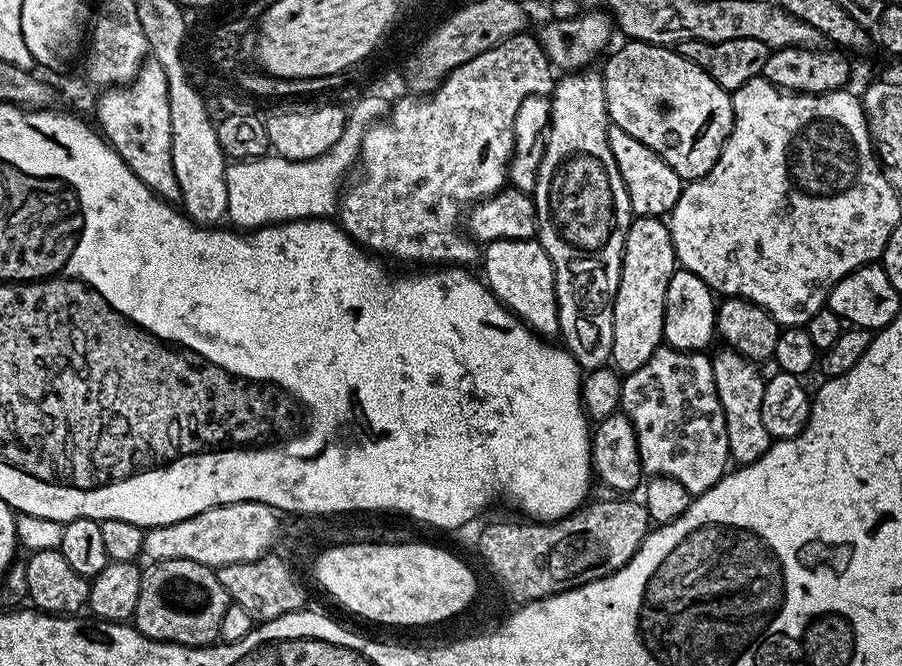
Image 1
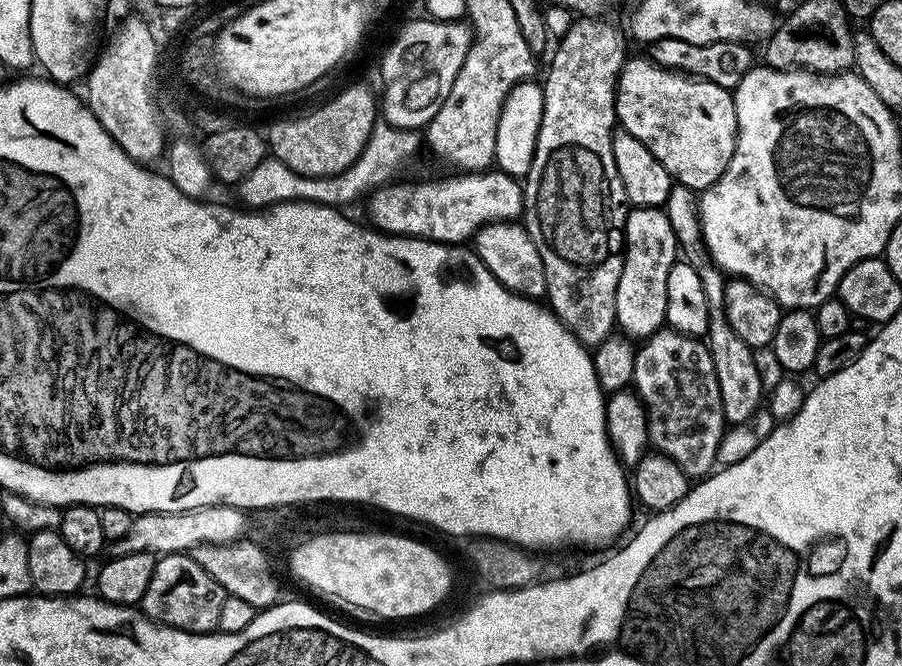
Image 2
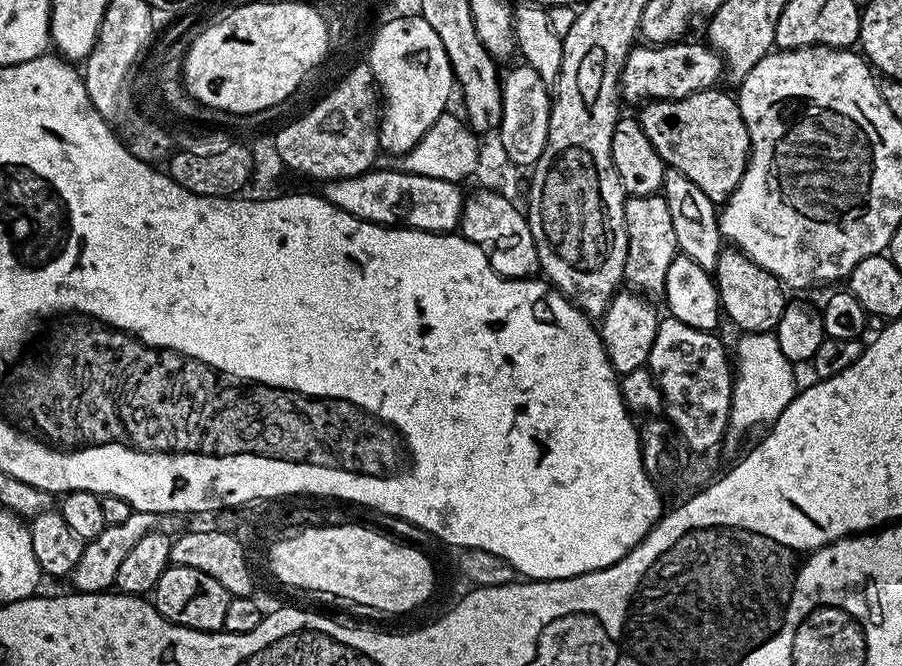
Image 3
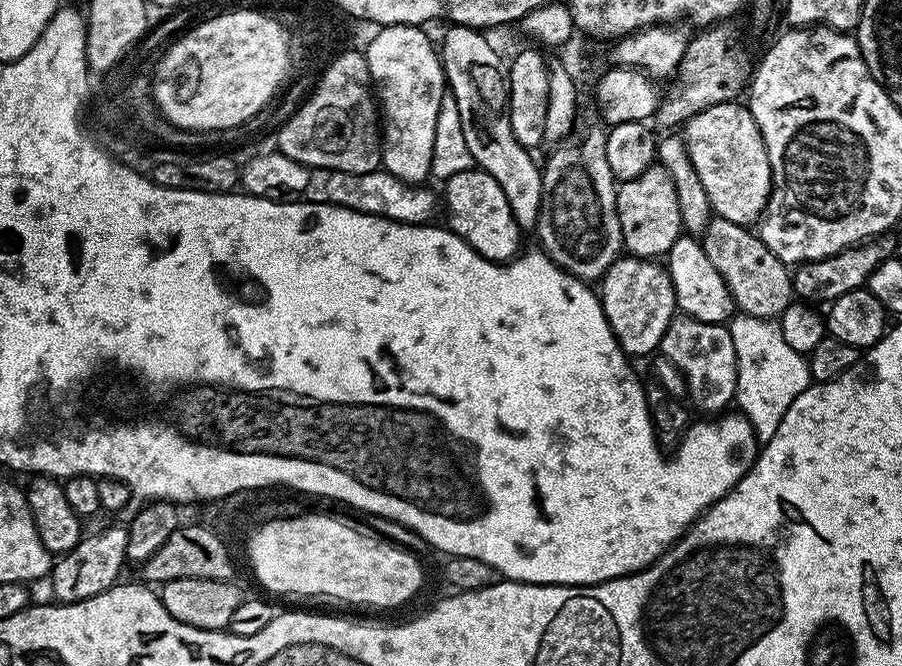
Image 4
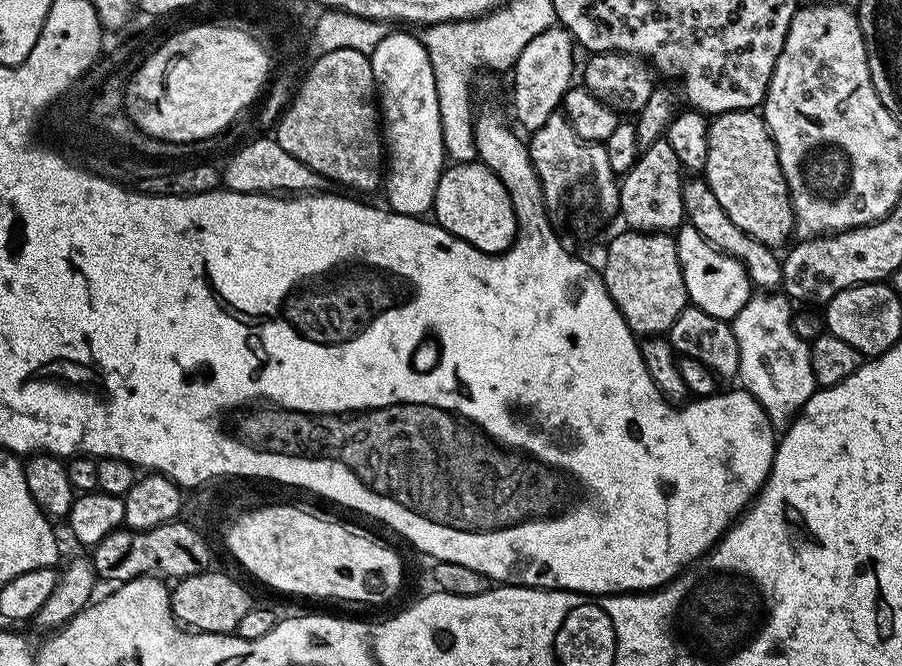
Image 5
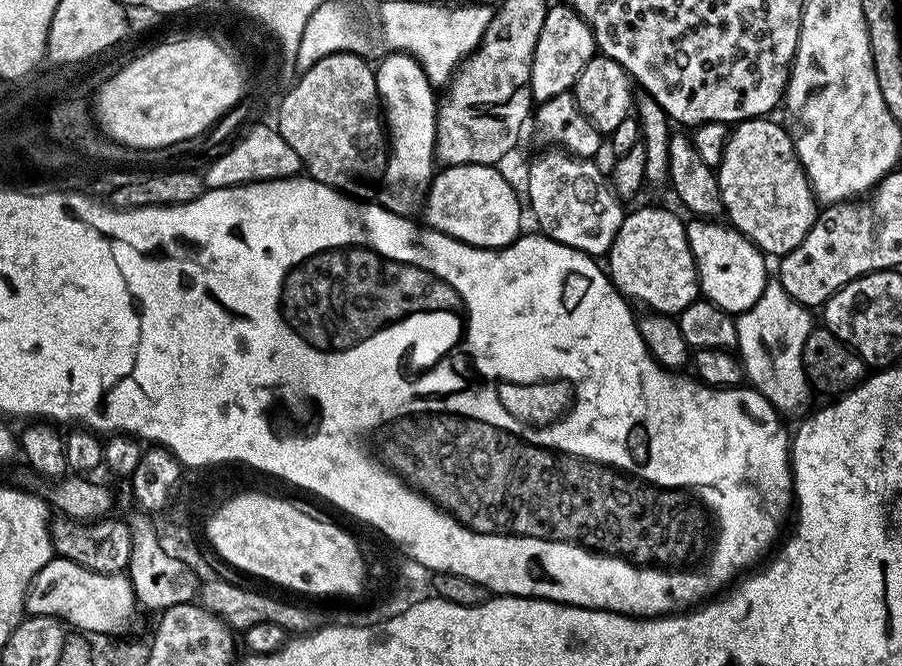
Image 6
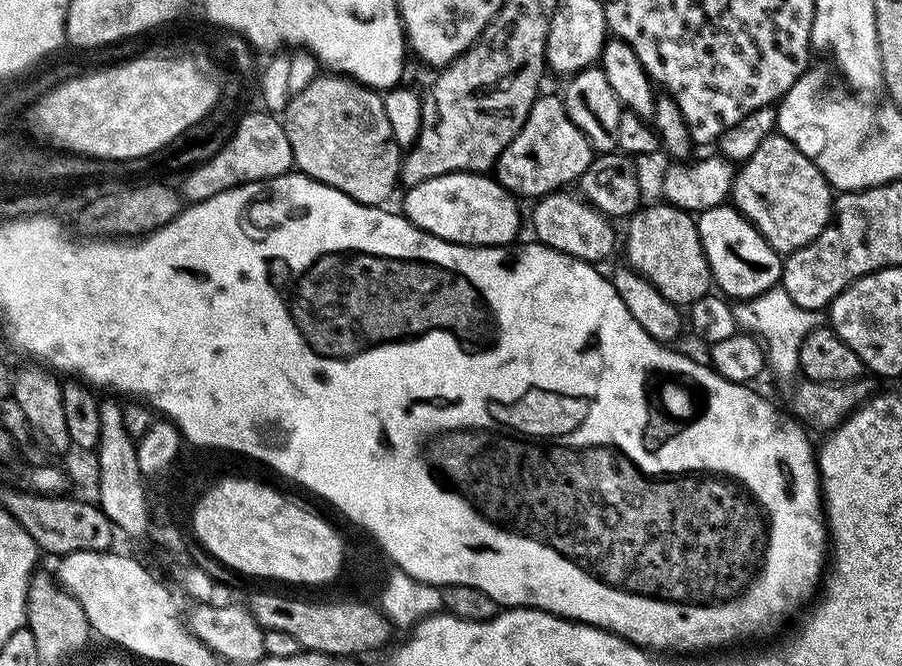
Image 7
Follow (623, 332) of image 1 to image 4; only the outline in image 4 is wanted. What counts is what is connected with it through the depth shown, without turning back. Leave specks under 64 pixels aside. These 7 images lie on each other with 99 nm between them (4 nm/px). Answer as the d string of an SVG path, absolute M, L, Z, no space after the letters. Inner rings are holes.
M659 162L651 164L638 178L630 178L617 187L616 209L622 248L627 255L641 256L643 260L667 257L670 246L682 235L674 179Z

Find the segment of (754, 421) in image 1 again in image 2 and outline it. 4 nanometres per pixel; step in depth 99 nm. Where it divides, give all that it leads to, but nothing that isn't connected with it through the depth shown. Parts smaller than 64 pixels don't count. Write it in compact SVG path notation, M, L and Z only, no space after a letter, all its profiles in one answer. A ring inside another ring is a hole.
M675 185L664 209L667 217L670 218L671 226L674 227L677 245L683 257L694 267L695 273L701 279L702 290L705 291L708 318L706 343L714 358L714 374L718 374L718 390L722 394L724 419L732 426L745 423L761 407L766 389L762 378L759 377L758 366L755 364L755 351L750 346L746 346L746 342L742 342L738 334L734 334L734 329L726 318L724 309L726 276L709 258L708 251L704 247L697 195L693 189Z

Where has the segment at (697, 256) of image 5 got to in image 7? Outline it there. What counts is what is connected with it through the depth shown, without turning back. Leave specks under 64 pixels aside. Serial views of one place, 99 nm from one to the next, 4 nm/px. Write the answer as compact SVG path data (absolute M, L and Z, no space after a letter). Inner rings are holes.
M722 203L704 210L699 213L696 221L696 229L700 231L700 241L704 247L704 253L712 271L712 279L715 287L725 297L731 298L733 301L748 300L762 294L764 291L770 291L771 288L777 287L781 283L781 253L775 252L772 249L770 242L766 242L766 238L762 238L762 234L757 228L735 206Z

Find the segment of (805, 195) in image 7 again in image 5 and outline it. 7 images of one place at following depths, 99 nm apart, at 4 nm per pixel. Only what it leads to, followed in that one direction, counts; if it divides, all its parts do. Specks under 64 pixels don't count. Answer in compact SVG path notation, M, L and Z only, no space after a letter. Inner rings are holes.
M756 110L724 112L709 123L707 139L709 154L702 175L710 190L714 190L722 210L730 214L730 222L758 238L765 248L776 250L779 244L787 245L796 219L772 133L763 115Z

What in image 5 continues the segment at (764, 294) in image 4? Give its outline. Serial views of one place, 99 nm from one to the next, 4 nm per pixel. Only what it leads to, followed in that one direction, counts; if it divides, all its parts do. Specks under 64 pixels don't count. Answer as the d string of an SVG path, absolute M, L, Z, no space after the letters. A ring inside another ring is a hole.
M692 174L685 179L682 186L682 206L686 223L694 226L694 230L698 230L698 234L702 234L706 242L710 242L718 250L742 262L746 274L752 279L753 289L776 290L781 287L784 279L781 257L779 255L776 257L777 253L773 249L765 248L762 242L758 242L758 238L746 234L746 230L741 230L739 226L734 226L734 222L730 222L730 214L722 210L718 197L715 196L714 190L710 190L703 175Z

